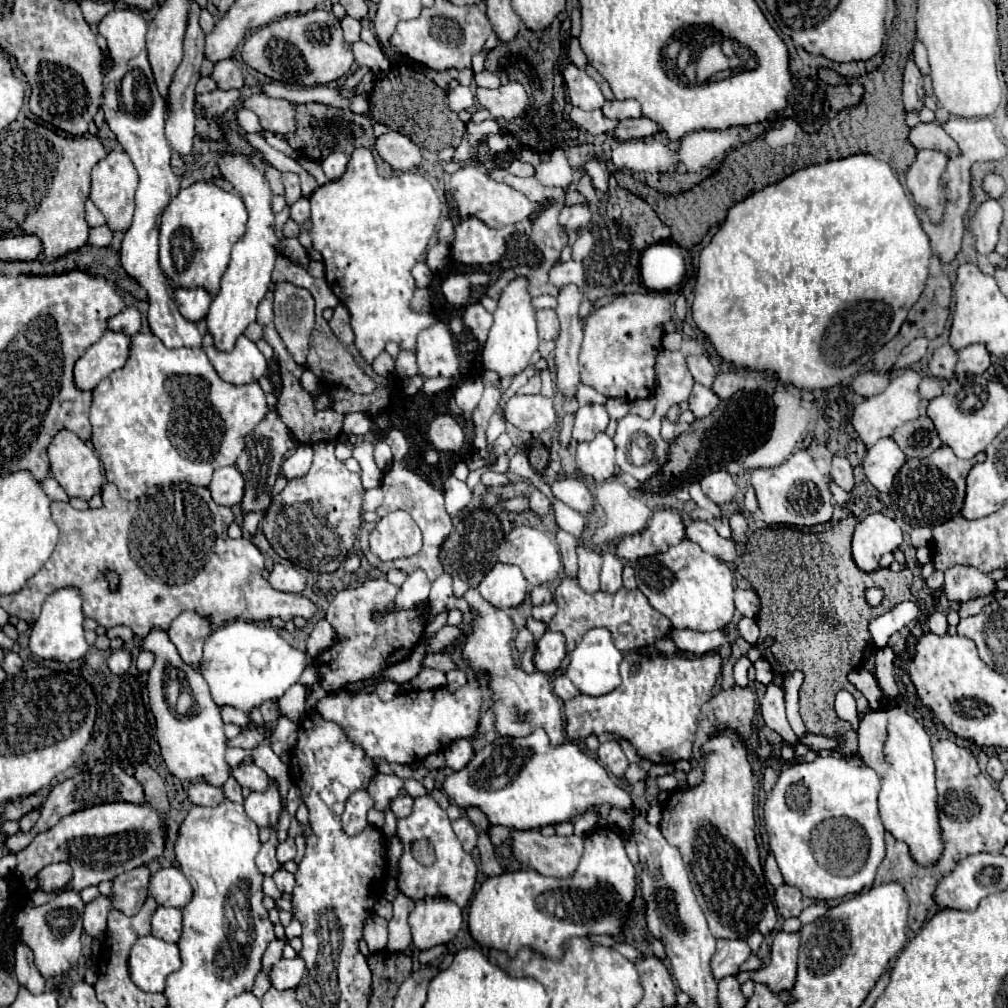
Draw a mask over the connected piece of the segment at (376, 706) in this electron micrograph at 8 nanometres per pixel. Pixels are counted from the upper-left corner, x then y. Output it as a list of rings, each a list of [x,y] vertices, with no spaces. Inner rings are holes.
[[[471,679],[465,687],[461,687],[455,693],[447,693],[447,689],[431,689],[431,691],[403,691],[391,701],[381,701],[377,693],[357,693],[349,695],[347,691],[329,693],[325,699],[319,701],[317,713],[325,717],[327,721],[333,721],[341,725],[349,741],[359,745],[365,751],[365,757],[369,757],[373,763],[377,759],[387,763],[401,763],[401,765],[413,765],[421,763],[429,753],[437,753],[447,743],[461,739],[461,737],[473,737],[479,723],[479,707],[481,707],[481,685],[477,679]]]

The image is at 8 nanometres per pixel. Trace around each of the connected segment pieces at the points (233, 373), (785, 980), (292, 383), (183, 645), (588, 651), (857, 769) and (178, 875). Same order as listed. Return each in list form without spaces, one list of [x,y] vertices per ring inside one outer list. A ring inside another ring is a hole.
[[[207,333],[203,337],[203,349],[207,357],[211,359],[215,371],[223,381],[229,381],[231,385],[247,385],[259,381],[267,373],[267,361],[257,349],[253,341],[249,341],[245,335],[241,335],[235,343],[233,351],[217,351],[213,347],[213,339]]]
[[[779,931],[771,945],[771,963],[765,969],[753,971],[751,979],[767,985],[773,993],[791,989],[797,975],[797,951],[799,933]]]
[[[271,291],[263,297],[261,305],[257,307],[257,323],[263,327],[263,339],[273,347],[273,353],[275,353],[275,357],[277,357],[277,361],[279,361],[279,371],[281,371],[283,387],[281,387],[279,401],[277,401],[277,413],[279,413],[279,417],[281,417],[281,421],[289,427],[289,431],[293,433],[293,437],[295,437],[299,443],[303,443],[303,445],[311,443],[311,441],[309,441],[309,433],[313,433],[313,429],[317,429],[317,427],[321,427],[321,431],[325,431],[325,439],[327,439],[327,441],[335,441],[337,435],[341,433],[341,427],[343,427],[343,415],[339,415],[339,413],[335,413],[335,411],[331,411],[331,409],[325,409],[325,411],[315,409],[313,397],[299,385],[299,377],[301,377],[301,373],[305,371],[305,367],[301,367],[301,365],[297,365],[297,363],[293,361],[293,357],[289,355],[287,347],[283,345],[281,337],[279,337],[277,331],[275,331],[275,325],[273,325],[273,293],[271,293]]]
[[[185,611],[169,627],[169,637],[177,645],[177,651],[185,663],[191,663],[199,671],[203,641],[211,635],[211,621],[199,613]]]
[[[591,629],[585,633],[583,641],[569,653],[569,667],[565,675],[573,681],[573,685],[583,695],[599,697],[599,695],[611,693],[621,683],[621,675],[619,675],[621,659],[623,659],[623,653],[613,645],[611,633],[607,629]]]
[[[817,757],[811,763],[801,763],[795,767],[785,767],[779,775],[777,785],[771,791],[771,797],[765,801],[765,829],[769,835],[769,849],[773,851],[777,865],[781,869],[783,881],[793,885],[811,899],[837,899],[849,893],[859,893],[865,887],[873,885],[877,867],[885,857],[885,829],[877,811],[877,793],[879,777],[867,765],[859,765],[847,759],[835,757]],[[803,783],[809,791],[797,799],[791,791],[793,785]]]
[[[165,867],[151,875],[149,893],[157,901],[157,905],[163,907],[185,907],[191,897],[193,889],[187,881],[187,877],[177,867]]]

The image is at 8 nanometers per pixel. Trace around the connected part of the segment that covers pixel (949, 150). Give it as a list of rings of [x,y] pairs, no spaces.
[[[919,123],[911,129],[909,141],[915,145],[915,149],[937,149],[947,157],[955,157],[957,153],[961,153],[957,149],[957,143],[937,123]]]

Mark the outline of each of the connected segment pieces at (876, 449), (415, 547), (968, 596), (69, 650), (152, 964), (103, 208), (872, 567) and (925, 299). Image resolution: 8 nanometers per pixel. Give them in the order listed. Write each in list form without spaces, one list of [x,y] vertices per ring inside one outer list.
[[[887,437],[877,441],[871,449],[867,449],[867,455],[863,459],[863,469],[867,479],[879,491],[887,493],[903,463],[905,463],[905,453],[891,437]]]
[[[403,511],[385,515],[369,535],[371,551],[383,561],[411,557],[419,551],[419,527]]]
[[[957,565],[945,571],[943,593],[947,595],[949,601],[965,603],[977,597],[997,593],[997,585],[989,575],[981,573],[979,569],[969,565]]]
[[[73,587],[59,589],[45,599],[41,615],[33,623],[33,629],[31,629],[29,649],[33,651],[33,655],[37,655],[41,659],[55,659],[55,661],[61,661],[61,663],[81,659],[89,649],[81,623],[83,623],[83,609],[81,609],[79,591],[73,589]]]
[[[153,935],[137,939],[129,957],[129,971],[133,983],[151,993],[163,993],[165,979],[181,967],[179,947]]]
[[[111,151],[103,161],[99,161],[91,173],[93,183],[91,183],[91,201],[95,203],[95,207],[105,215],[107,219],[107,227],[113,229],[113,233],[117,231],[127,231],[131,225],[131,217],[133,217],[133,197],[135,197],[135,189],[137,189],[137,171],[131,163],[131,159],[127,157],[125,151]]]
[[[873,513],[857,523],[853,533],[853,561],[865,573],[881,569],[879,559],[895,551],[903,541],[899,525],[887,515]]]
[[[945,273],[937,275],[937,277],[929,277],[927,283],[925,283],[925,289],[919,297],[919,301],[911,307],[901,331],[875,355],[875,369],[881,371],[881,373],[889,373],[901,353],[901,349],[905,345],[909,345],[915,337],[929,337],[929,339],[935,339],[937,335],[943,333],[945,329],[945,323],[947,323],[947,317],[949,317],[949,305],[951,305],[951,281],[947,279]]]

